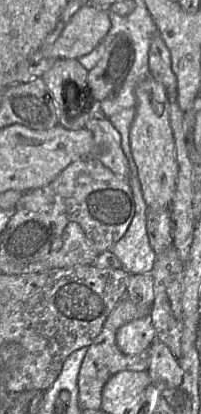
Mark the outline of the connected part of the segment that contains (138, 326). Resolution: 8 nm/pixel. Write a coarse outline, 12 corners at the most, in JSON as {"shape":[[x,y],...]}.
{"shape":[[148,317],[130,321],[116,332],[126,355],[147,350],[156,331]]}

